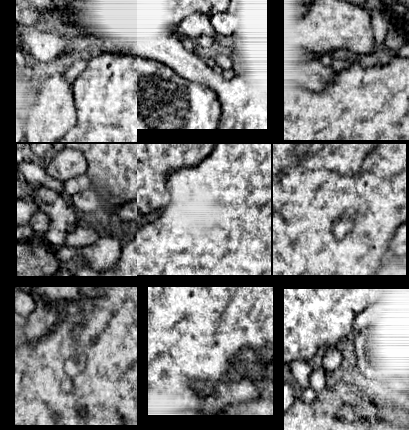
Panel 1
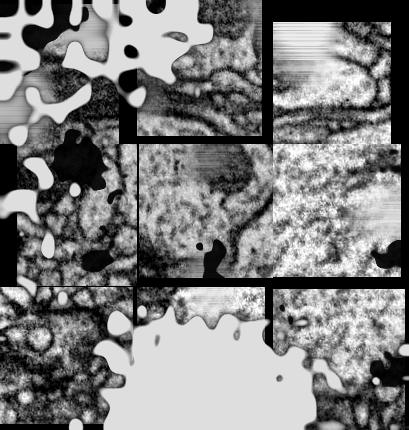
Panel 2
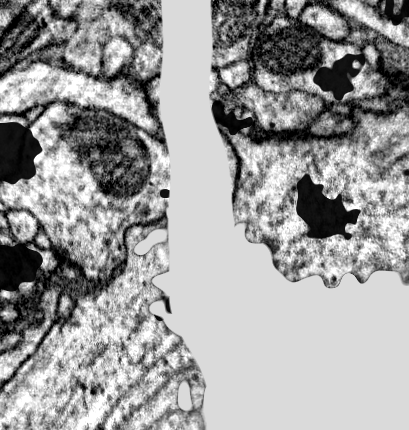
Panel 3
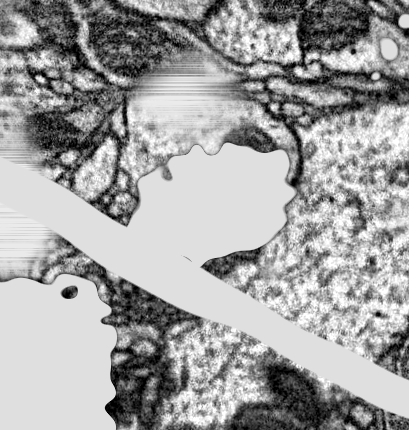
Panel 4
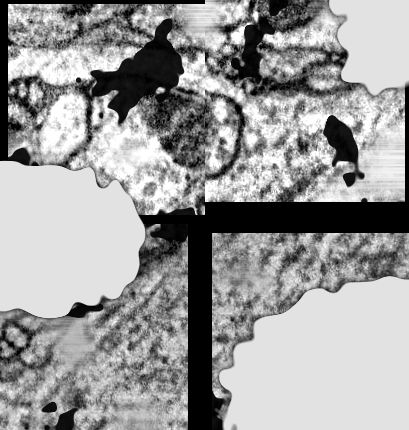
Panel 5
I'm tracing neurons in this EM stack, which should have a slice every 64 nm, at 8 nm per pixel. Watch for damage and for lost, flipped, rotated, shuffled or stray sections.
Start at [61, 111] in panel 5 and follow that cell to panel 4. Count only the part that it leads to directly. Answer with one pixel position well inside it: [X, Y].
[91, 180]

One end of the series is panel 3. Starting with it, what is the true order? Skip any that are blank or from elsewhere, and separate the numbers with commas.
3, 5, 1, 2, 4

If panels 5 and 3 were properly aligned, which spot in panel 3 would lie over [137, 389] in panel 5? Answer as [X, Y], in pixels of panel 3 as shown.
[93, 414]

